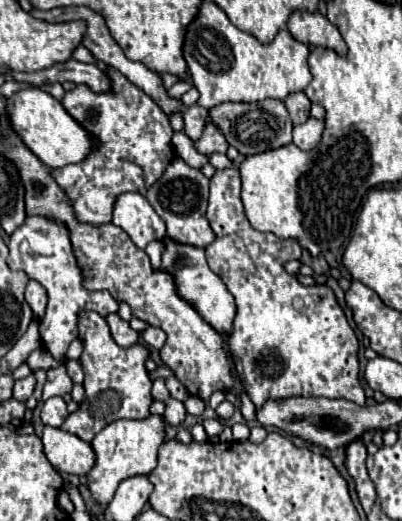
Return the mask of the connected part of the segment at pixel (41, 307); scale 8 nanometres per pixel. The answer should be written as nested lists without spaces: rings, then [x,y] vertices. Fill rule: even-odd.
[[[29,281],[27,289],[25,289],[25,301],[27,301],[29,307],[33,309],[33,319],[39,321],[39,319],[45,315],[47,293],[45,293],[45,289],[43,289],[37,281]]]

